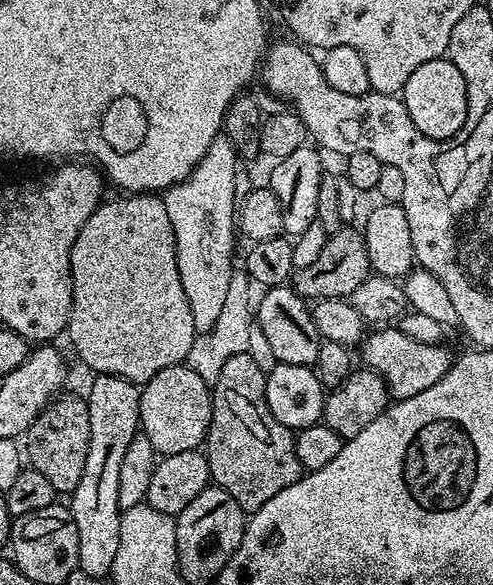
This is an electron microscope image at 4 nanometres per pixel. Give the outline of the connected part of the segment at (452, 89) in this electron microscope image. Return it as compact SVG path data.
M446 56L433 59L429 63L421 63L421 67L417 67L413 75L409 75L401 100L407 108L404 109L405 116L413 119L415 129L438 141L445 141L457 131L461 131L467 118L465 79L461 71L457 71L457 67L453 67L453 63L448 61Z

